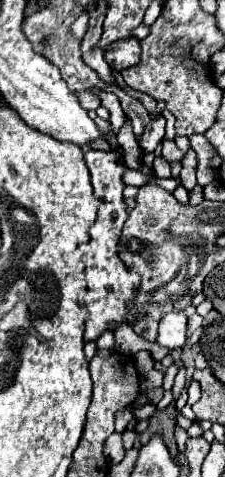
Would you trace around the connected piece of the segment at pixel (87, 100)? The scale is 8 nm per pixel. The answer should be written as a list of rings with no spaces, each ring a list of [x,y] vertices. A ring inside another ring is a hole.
[[[89,91],[75,92],[75,95],[77,95],[77,99],[79,99],[81,107],[83,107],[83,109],[87,109],[87,111],[96,110],[101,106],[100,99]]]

